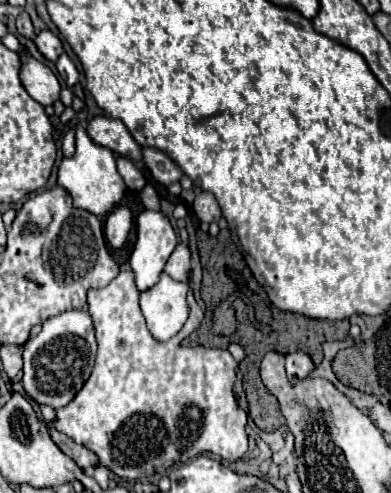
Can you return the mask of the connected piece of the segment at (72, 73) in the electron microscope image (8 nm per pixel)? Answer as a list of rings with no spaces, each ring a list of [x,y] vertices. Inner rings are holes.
[[[61,54],[61,56],[59,56],[59,60],[55,62],[55,66],[57,66],[57,72],[61,74],[61,78],[65,80],[65,84],[67,84],[67,86],[73,86],[73,84],[77,82],[79,72],[77,72],[75,64],[69,60],[69,56],[67,56],[67,54]]]

